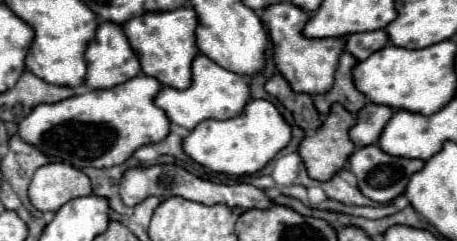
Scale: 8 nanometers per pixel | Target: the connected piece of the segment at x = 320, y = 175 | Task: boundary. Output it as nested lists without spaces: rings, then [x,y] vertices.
[[[336,103],[328,121],[318,129],[318,133],[302,141],[300,155],[312,179],[328,181],[346,167],[348,155],[354,151],[354,143],[348,139],[348,131],[354,125],[356,117]]]

